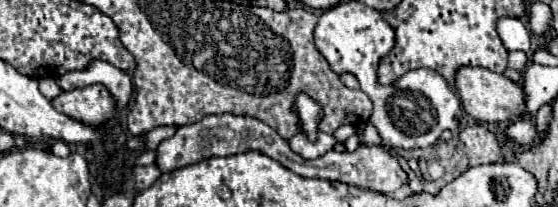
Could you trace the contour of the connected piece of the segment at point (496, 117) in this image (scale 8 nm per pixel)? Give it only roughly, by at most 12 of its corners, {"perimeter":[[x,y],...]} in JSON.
{"perimeter":[[479,66],[455,74],[465,112],[481,122],[525,110],[519,84]]}

